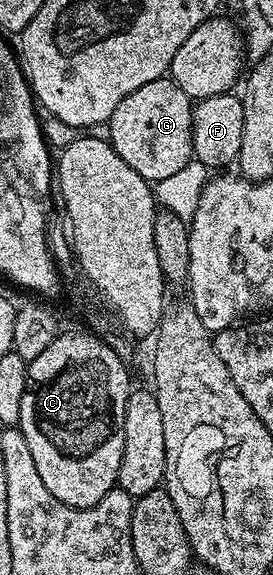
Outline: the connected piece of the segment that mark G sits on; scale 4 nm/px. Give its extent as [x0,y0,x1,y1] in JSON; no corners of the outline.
[106,76,193,183]

